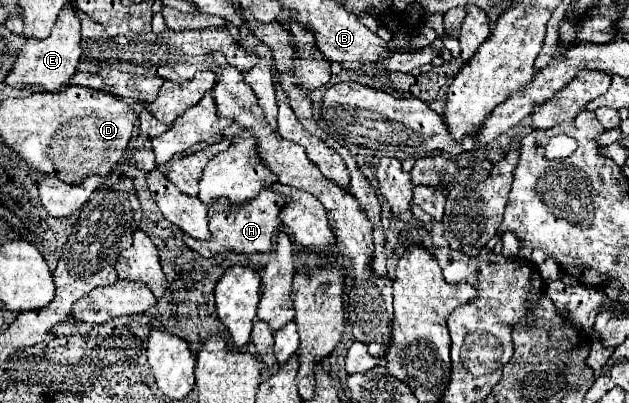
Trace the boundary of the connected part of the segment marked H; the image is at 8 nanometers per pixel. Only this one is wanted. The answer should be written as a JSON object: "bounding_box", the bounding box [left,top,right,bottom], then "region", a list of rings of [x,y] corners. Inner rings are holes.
{"bounding_box":[183,188,283,258],"region":[[[263,188],[245,208],[239,208],[237,212],[218,212],[215,208],[209,208],[209,230],[211,238],[209,240],[195,240],[189,234],[183,234],[183,242],[201,254],[203,258],[211,258],[215,254],[223,252],[239,252],[239,254],[253,254],[253,252],[269,252],[269,246],[273,242],[273,230],[281,228],[279,220],[279,208],[283,206],[283,196]]]}

